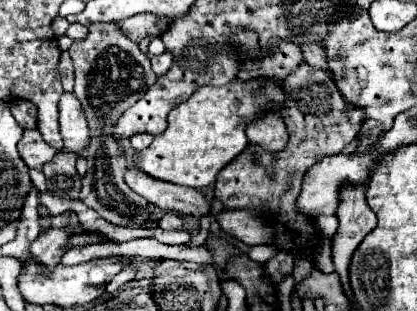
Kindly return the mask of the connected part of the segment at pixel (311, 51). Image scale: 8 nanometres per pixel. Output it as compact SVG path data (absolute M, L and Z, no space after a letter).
M304 44L302 52L304 52L304 62L306 64L310 64L314 68L320 68L320 70L330 74L328 64L326 64L326 52L324 52L324 48L320 44Z

